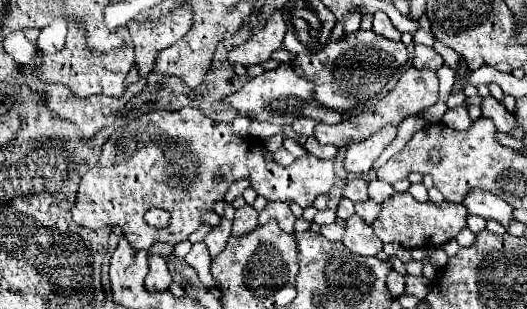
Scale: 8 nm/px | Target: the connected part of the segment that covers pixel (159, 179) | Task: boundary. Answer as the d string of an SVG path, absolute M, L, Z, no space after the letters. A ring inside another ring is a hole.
M187 106L175 112L155 110L139 116L137 120L125 122L113 130L113 134L103 146L103 154L97 166L81 178L77 204L73 206L71 214L77 224L91 230L119 226L129 244L137 250L147 250L155 240L167 240L169 244L177 244L181 240L187 240L187 236L203 224L203 216L213 210L213 204L217 200L223 200L229 186L239 178L247 178L251 186L257 190L257 194L263 194L267 200L293 200L301 208L307 208L313 204L317 196L327 194L331 190L333 162L315 160L315 156L305 154L285 168L273 160L273 154L265 148L265 144L259 138L255 140L253 136L249 136L245 140L233 132L231 124L213 122L197 108ZM153 206L171 212L171 224L167 226L167 232L155 232L155 228L145 224L143 212L147 212L147 208Z

